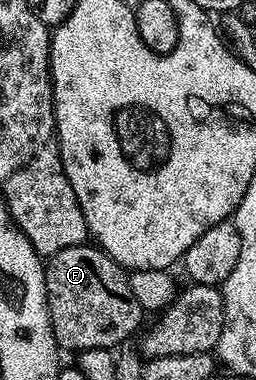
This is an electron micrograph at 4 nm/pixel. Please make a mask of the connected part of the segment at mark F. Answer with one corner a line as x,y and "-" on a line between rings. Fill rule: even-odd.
98,245
61,248
61,252
46,259
43,271
53,336
64,351
122,347
126,343
123,341
145,318
145,312
129,288
128,271
117,265

